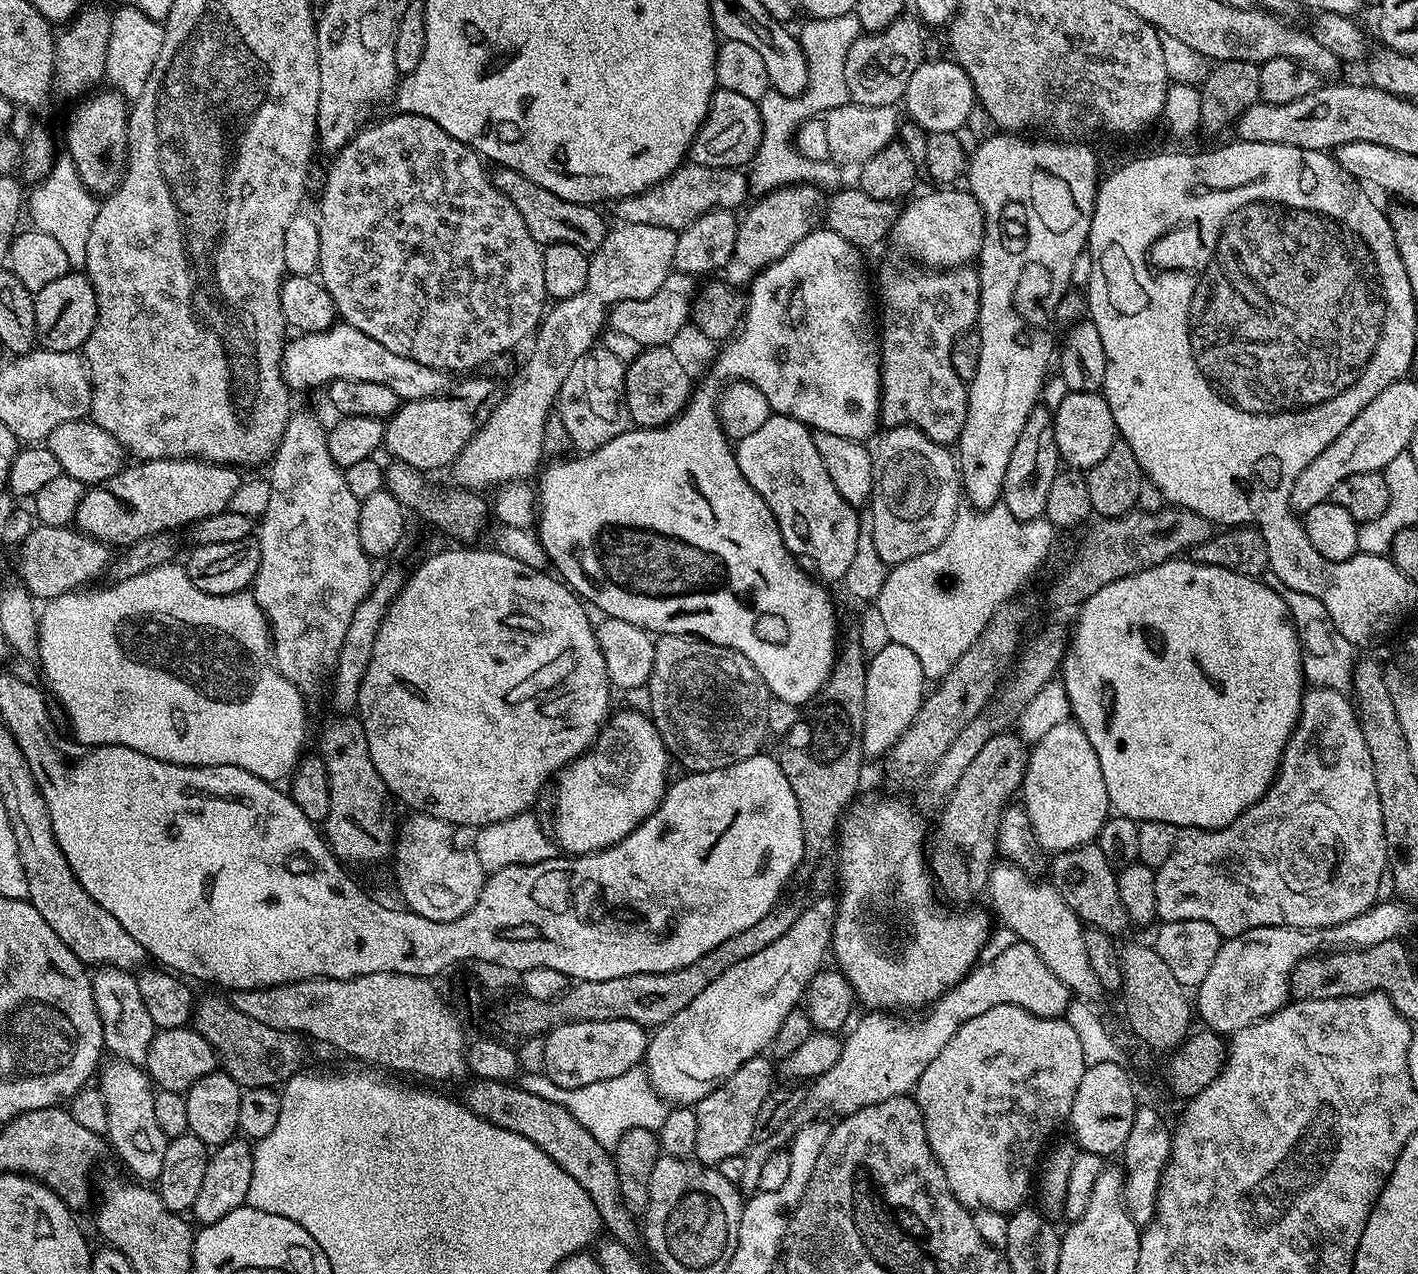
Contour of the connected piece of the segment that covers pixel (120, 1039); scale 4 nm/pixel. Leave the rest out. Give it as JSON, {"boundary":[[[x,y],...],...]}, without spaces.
{"boundary":[[[97,967],[91,973],[94,1004],[98,1010],[98,1018],[102,1022],[104,1047],[111,1055],[120,1060],[139,1066],[147,1065],[150,1042],[156,1037],[158,1029],[150,1022],[150,1014],[142,1002],[142,994],[138,991],[138,982],[132,972],[124,972],[121,968]]]}

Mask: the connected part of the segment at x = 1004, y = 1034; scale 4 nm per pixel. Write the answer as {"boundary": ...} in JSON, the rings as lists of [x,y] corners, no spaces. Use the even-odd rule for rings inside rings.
{"boundary":[[[999,1004],[994,1006],[994,1010],[986,1010],[986,1014],[978,1014],[978,1018],[970,1018],[970,1022],[961,1026],[950,1038],[950,1042],[946,1042],[946,1046],[942,1046],[942,1054],[938,1054],[938,1058],[934,1058],[934,1062],[930,1062],[930,1066],[926,1066],[926,1070],[922,1070],[914,1089],[914,1099],[916,1105],[922,1110],[924,1129],[926,1138],[930,1142],[930,1150],[934,1150],[934,1158],[938,1158],[938,1162],[946,1174],[946,1182],[950,1182],[950,1190],[954,1194],[954,1198],[958,1198],[960,1204],[969,1210],[988,1209],[1011,1214],[1027,1201],[1024,1200],[1027,1196],[1029,1199],[1034,1188],[1034,1173],[1038,1168],[1038,1157],[1045,1145],[1049,1143],[1049,1141],[1047,1142],[1048,1135],[1060,1123],[1063,1125],[1067,1121],[1073,1105],[1074,1094],[1081,1085],[1085,1067],[1078,1034],[1074,1034],[1074,1026],[1070,1026],[1067,1019],[1030,1014],[1030,1010],[1022,1010],[1013,1004]]]}

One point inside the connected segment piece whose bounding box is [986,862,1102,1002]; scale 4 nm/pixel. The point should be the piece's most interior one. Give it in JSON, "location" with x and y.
{"location":[1037,914]}

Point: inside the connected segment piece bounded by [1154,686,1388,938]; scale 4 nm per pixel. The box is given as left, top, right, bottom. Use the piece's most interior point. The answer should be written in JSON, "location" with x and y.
{"location":[1311,853]}

